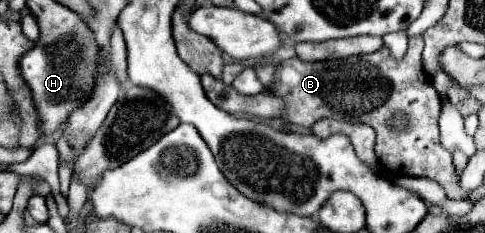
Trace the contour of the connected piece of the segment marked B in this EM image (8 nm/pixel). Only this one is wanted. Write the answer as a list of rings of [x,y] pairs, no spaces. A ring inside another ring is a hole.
[[[414,36],[410,38],[408,52],[402,62],[392,58],[386,48],[380,48],[374,54],[326,62],[302,62],[300,58],[290,58],[276,66],[274,82],[268,92],[278,92],[284,100],[280,118],[302,128],[312,128],[322,118],[372,126],[376,132],[375,155],[388,174],[400,170],[400,176],[432,178],[446,190],[448,198],[460,200],[466,198],[468,192],[460,190],[452,156],[438,140],[438,116],[442,104],[430,76],[422,70],[422,48],[424,40]],[[396,112],[408,116],[408,128],[404,132],[396,132],[388,124]]]

